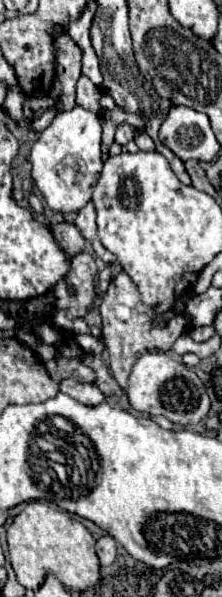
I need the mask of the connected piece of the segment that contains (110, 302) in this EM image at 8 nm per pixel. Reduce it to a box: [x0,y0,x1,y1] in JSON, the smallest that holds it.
[101,271,187,391]

